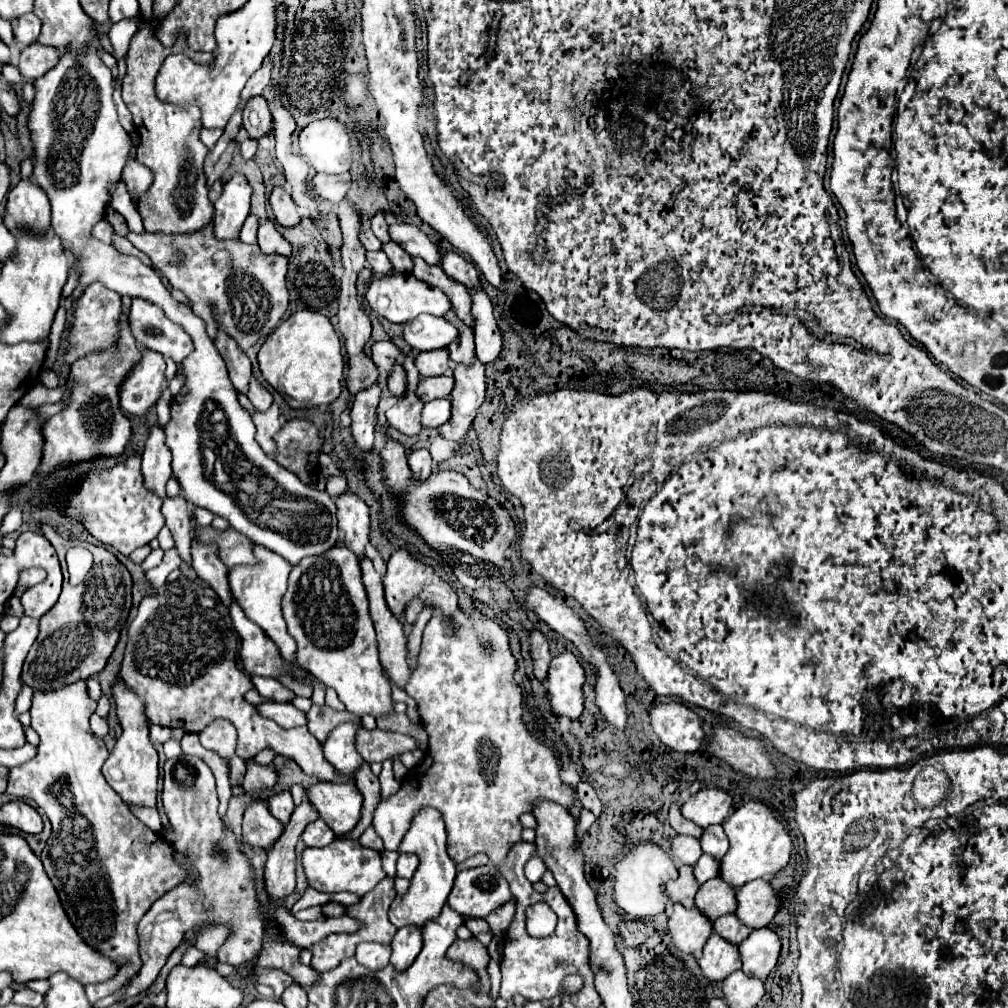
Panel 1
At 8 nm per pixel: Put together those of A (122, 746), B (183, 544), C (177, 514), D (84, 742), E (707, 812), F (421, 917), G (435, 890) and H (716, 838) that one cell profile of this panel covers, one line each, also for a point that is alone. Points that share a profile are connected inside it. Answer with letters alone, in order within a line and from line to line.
A
B C
D
E
F G
H

